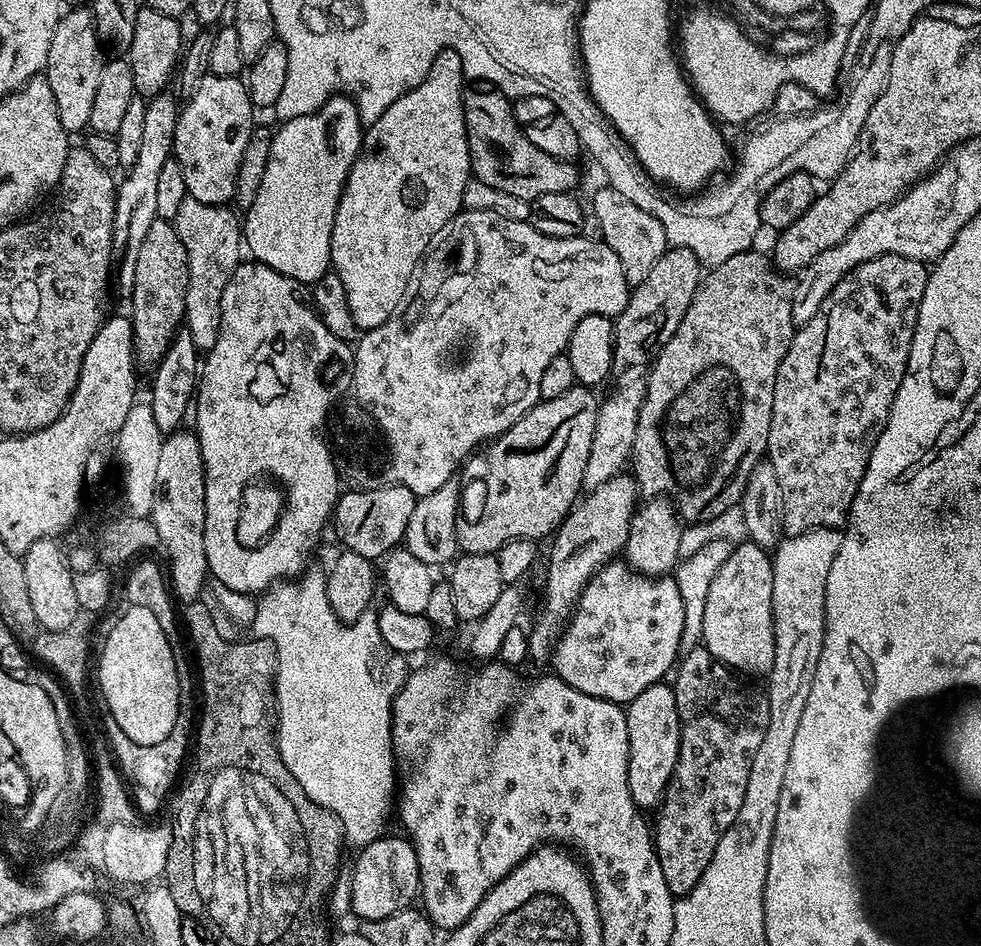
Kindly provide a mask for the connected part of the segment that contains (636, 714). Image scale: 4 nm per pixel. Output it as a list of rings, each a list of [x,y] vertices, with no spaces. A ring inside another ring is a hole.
[[[651,684],[626,706],[628,731],[628,785],[637,808],[652,810],[664,799],[664,791],[674,774],[680,745],[680,715],[673,685]]]

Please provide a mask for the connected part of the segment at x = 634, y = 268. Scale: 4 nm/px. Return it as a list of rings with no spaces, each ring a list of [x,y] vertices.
[[[603,186],[592,196],[592,208],[590,204],[590,216],[596,219],[596,224],[600,227],[599,235],[605,244],[618,254],[618,262],[622,262],[622,270],[626,274],[626,282],[630,286],[635,286],[650,274],[654,262],[662,258],[662,254],[668,251],[670,245],[666,238],[666,230],[654,214],[642,210],[642,206],[634,206],[630,198],[626,198],[617,188]]]

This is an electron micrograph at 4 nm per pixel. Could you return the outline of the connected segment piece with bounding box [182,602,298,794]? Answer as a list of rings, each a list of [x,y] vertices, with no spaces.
[[[188,602],[183,605],[182,608],[182,624],[188,627],[188,636],[192,639],[192,648],[196,651],[196,664],[200,667],[200,692],[204,695],[204,713],[198,716],[198,722],[203,724],[204,732],[200,731],[198,728],[195,729],[194,732],[194,751],[198,753],[200,756],[200,760],[204,760],[204,764],[248,764],[248,768],[256,768],[256,772],[268,772],[268,776],[272,776],[272,780],[276,780],[276,784],[280,784],[280,788],[284,788],[284,794],[287,792],[298,792],[298,782],[294,778],[294,774],[290,774],[290,770],[286,770],[286,762],[282,762],[282,758],[280,757],[280,751],[278,750],[278,746],[276,745],[276,724],[274,723],[274,713],[276,712],[276,702],[274,699],[274,684],[273,680],[276,675],[276,648],[272,645],[271,640],[262,640],[259,638],[247,638],[248,640],[241,639],[239,642],[236,640],[227,640],[226,638],[222,638],[222,634],[218,634],[218,630],[216,629],[216,622],[214,619],[214,612],[211,612],[210,609],[207,608],[206,605],[200,604],[201,602]]]

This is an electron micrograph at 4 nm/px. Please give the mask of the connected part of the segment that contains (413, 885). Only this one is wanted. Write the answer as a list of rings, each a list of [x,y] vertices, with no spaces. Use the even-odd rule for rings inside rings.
[[[381,834],[377,840],[371,840],[369,844],[364,845],[363,848],[359,849],[359,851],[355,853],[356,861],[352,864],[352,876],[350,875],[350,883],[352,886],[352,906],[350,912],[351,915],[356,915],[357,919],[377,921],[380,918],[389,917],[390,914],[398,914],[398,910],[406,910],[407,908],[413,907],[414,901],[417,899],[420,891],[420,871],[418,870],[418,858],[416,857],[416,851],[414,850],[411,840],[405,838],[403,835],[400,835],[401,837],[388,835],[389,834]]]

